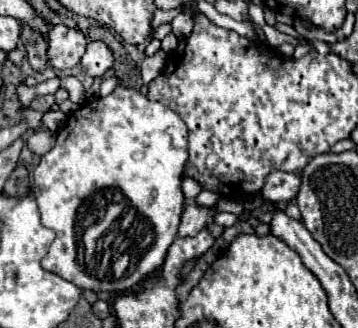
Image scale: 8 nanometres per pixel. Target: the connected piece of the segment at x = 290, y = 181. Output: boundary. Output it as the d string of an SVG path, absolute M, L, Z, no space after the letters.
M272 171L264 179L262 187L262 197L270 199L274 203L280 201L292 201L296 197L296 191L300 187L300 177L288 171Z

